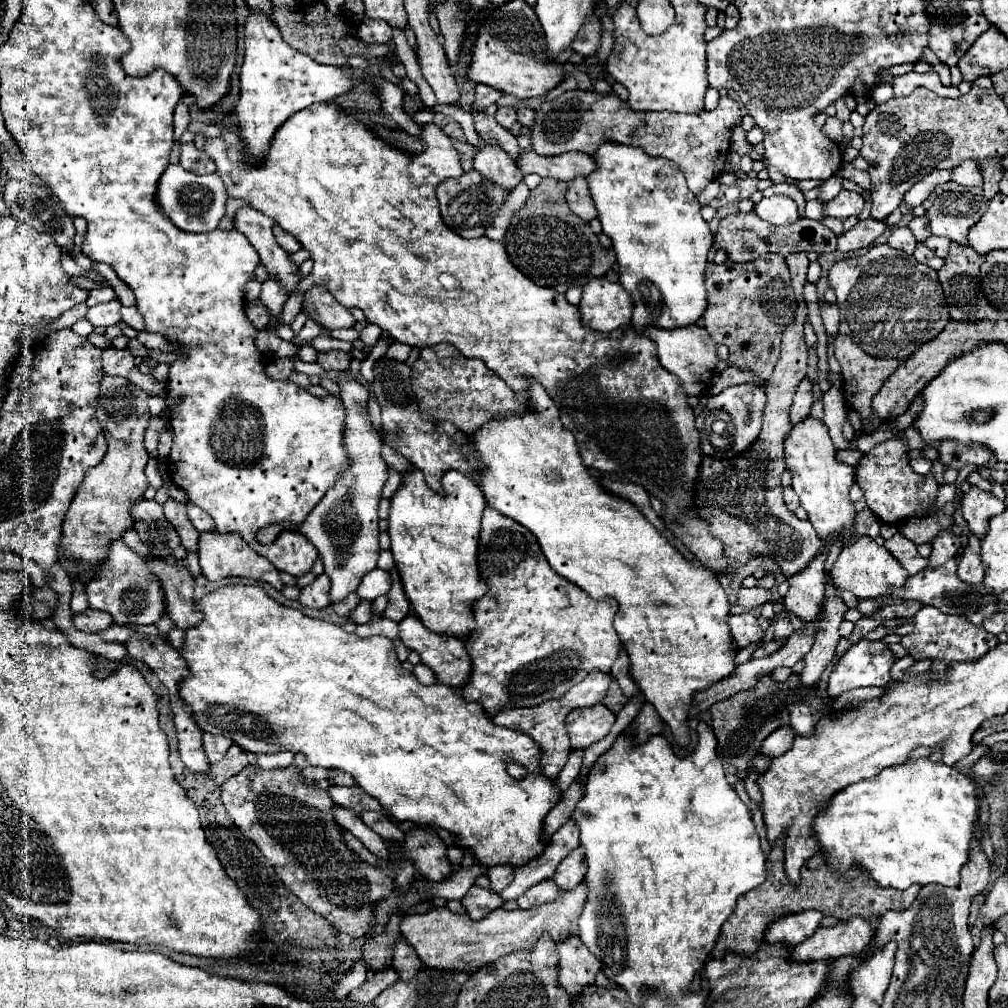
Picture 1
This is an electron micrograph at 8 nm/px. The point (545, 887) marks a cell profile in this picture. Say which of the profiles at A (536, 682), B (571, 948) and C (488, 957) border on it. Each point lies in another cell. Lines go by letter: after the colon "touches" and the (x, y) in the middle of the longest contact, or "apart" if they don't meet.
A: apart
B: apart
C: touches (541, 903)

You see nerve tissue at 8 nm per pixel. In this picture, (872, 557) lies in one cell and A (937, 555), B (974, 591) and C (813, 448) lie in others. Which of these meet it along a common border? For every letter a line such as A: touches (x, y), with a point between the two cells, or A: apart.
A: apart
B: touches (900, 586)
C: touches (852, 542)

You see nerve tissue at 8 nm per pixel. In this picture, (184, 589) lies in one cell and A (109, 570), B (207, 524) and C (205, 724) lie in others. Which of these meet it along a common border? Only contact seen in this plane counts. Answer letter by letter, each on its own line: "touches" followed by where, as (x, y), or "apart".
A: touches (158, 583)
B: apart
C: touches (201, 619)

